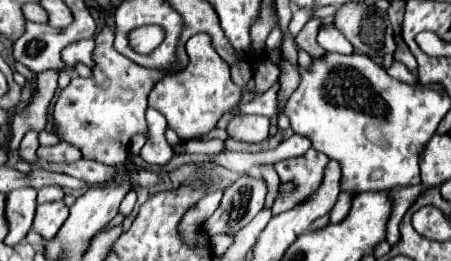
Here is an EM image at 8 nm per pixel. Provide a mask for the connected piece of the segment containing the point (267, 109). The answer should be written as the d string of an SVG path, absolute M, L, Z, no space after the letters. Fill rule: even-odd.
M279 81L269 91L265 91L263 95L257 95L255 99L239 105L235 115L265 115L265 117L273 117L277 113L277 91L279 91Z

